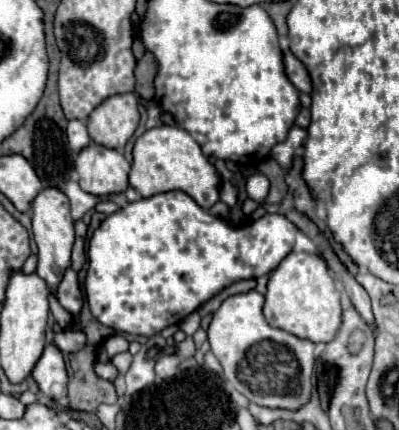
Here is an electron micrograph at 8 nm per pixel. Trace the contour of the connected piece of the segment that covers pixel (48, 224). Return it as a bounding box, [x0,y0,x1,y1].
[31,187,75,293]

